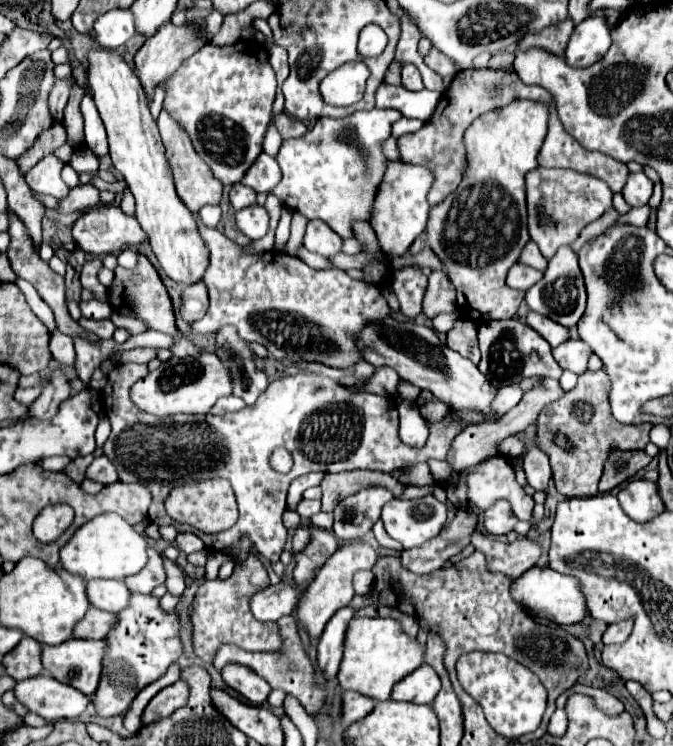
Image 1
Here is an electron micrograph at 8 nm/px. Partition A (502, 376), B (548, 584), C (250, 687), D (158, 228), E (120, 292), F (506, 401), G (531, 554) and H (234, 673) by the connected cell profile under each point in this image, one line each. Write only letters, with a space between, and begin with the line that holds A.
A
B
C H
D
E
F
G

